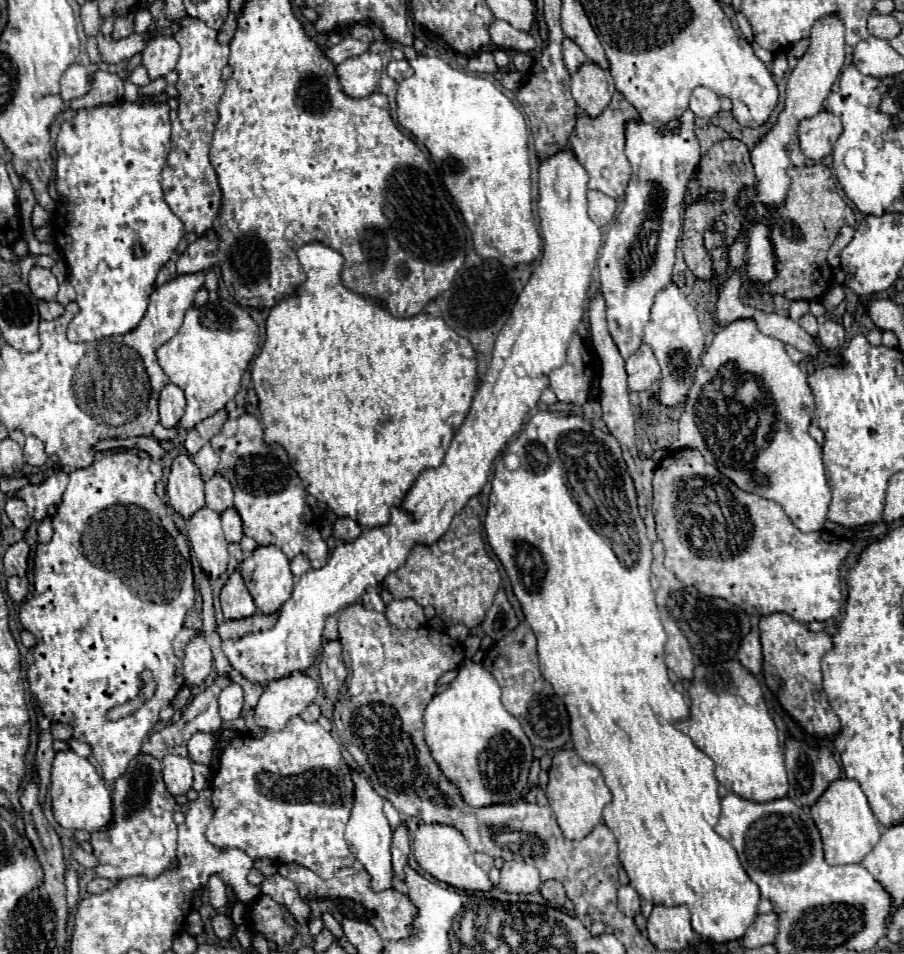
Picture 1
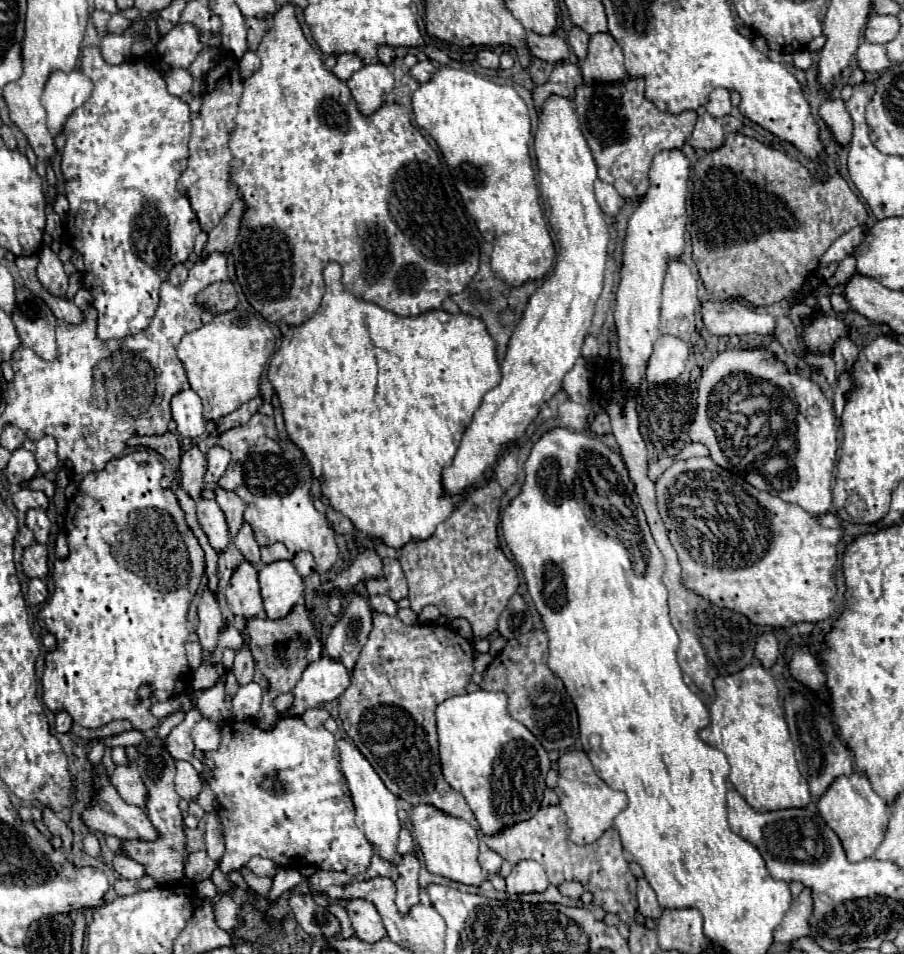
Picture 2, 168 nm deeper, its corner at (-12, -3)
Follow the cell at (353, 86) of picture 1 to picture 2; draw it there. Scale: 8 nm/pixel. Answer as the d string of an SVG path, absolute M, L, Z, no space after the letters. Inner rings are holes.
M384 63L364 65L348 79L352 97L364 115L372 115L394 89L394 75Z

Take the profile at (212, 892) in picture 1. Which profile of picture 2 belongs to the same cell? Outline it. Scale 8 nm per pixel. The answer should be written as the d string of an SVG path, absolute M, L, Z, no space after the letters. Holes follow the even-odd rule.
M280 717L270 731L250 721L230 721L222 725L220 749L208 755L214 761L210 787L218 797L218 815L226 843L218 865L224 875L240 871L242 865L256 855L292 869L318 867L324 871L344 871L348 875L366 873L374 851L354 823L354 803L340 767L336 737L326 727L310 729L300 717Z

